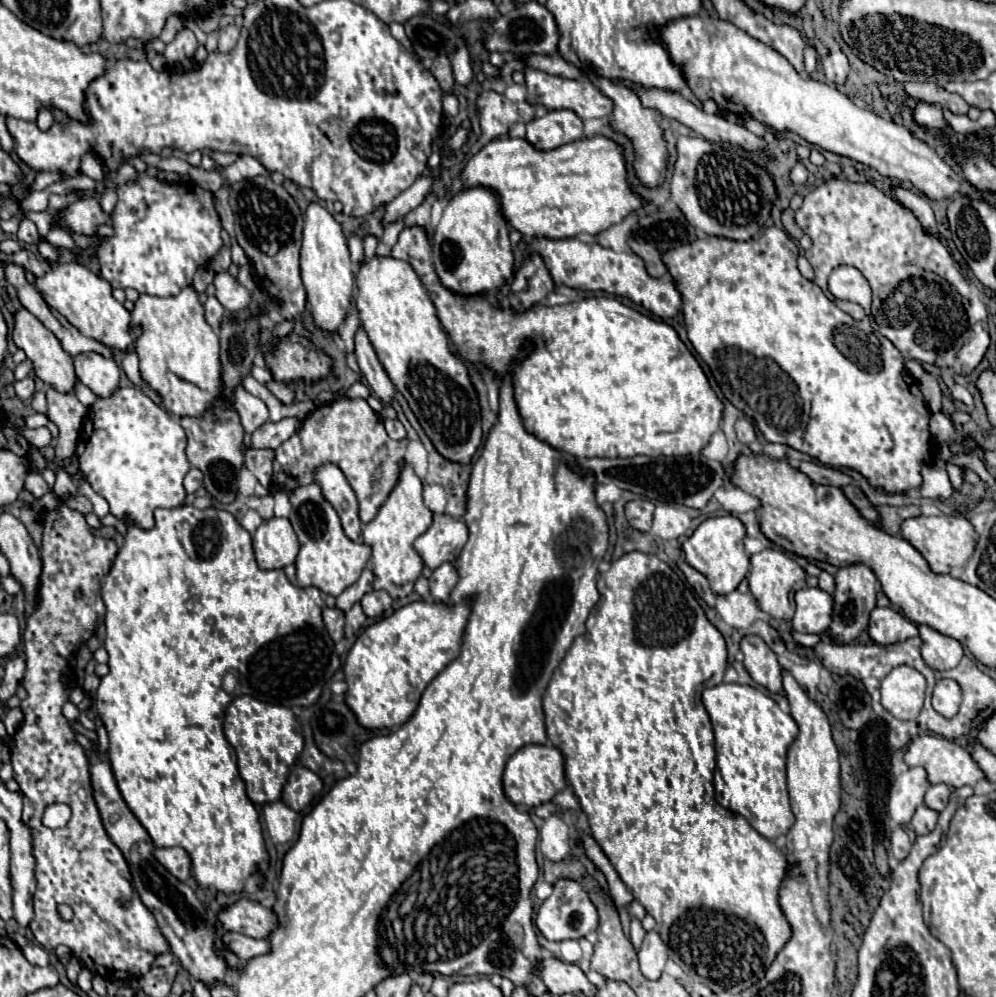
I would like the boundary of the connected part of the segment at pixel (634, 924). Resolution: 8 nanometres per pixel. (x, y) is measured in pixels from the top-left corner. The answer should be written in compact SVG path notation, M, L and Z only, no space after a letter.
M631 919L631 935L633 935L633 947L635 947L635 951L639 949L639 945L643 943L643 937L645 937L645 931L643 931L643 927L641 927L641 921L639 919Z

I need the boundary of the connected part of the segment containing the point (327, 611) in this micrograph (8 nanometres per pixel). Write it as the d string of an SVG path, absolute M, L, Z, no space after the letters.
M325 607L323 609L323 621L325 621L325 627L327 627L331 639L337 643L343 637L343 625L345 625L343 611L337 607Z

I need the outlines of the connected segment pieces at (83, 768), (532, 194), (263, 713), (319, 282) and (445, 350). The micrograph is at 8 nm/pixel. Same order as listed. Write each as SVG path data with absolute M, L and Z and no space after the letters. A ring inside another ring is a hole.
M61 505L57 511L47 511L43 515L43 527L45 527L43 529L43 547L41 547L43 573L41 573L39 603L33 609L33 613L27 617L27 629L25 629L27 671L25 671L23 687L27 691L27 697L21 701L25 719L23 719L21 729L15 733L15 747L11 749L13 779L19 783L19 789L23 795L23 821L33 829L33 835L35 835L33 847L35 847L35 859L37 859L37 869L35 869L37 891L35 891L35 901L33 901L35 917L29 923L29 929L31 929L33 937L37 939L37 943L47 951L53 951L57 945L67 945L73 953L83 953L83 949L87 949L87 957L91 961L95 957L95 963L105 963L103 967L99 967L99 975L105 979L121 979L121 981L139 979L141 975L145 975L149 971L149 965L155 959L153 953L143 949L143 909L141 907L145 907L145 905L141 903L139 907L135 907L137 893L133 891L133 885L127 879L123 879L123 877L129 877L129 871L125 867L127 861L125 861L123 853L119 851L119 847L109 839L109 835L101 823L97 805L93 801L87 755L85 755L83 747L77 745L75 733L69 727L69 721L61 713L63 703L69 699L69 687L65 683L61 683L61 679L69 671L69 659L73 657L73 653L77 653L81 643L95 633L99 617L105 615L105 603L101 597L101 581L105 581L105 577L111 569L109 565L113 565L113 559L117 555L117 545L113 539L93 537L85 523L85 517L79 511L69 509L67 505ZM77 589L83 591L81 599L75 597ZM51 803L67 803L73 811L69 823L63 829L49 829L41 823L41 811ZM105 865L117 867L121 877L111 877L111 889L103 889L105 887L103 879L99 885L99 877L95 877L95 895L89 897L89 901L87 901L87 873L93 873L97 867L105 867ZM125 897L133 897L133 901L129 901L129 905L125 907L125 913L121 913L119 923L109 925L105 919L101 919L97 915L97 911L109 909L115 901L125 901ZM59 903L67 903L73 909L73 913L75 913L73 921L67 923L57 915ZM119 933L123 933L125 941L119 937Z
M595 135L591 139L579 139L567 145L561 145L553 151L537 151L525 139L495 139L487 143L477 155L473 155L461 175L459 181L463 189L469 187L487 187L499 197L501 213L505 221L517 229L523 237L549 237L549 239L565 239L579 233L599 235L615 223L621 223L633 209L641 205L639 197L627 191L625 179L625 163L621 147L617 147L611 139L603 135Z
M241 695L235 697L227 707L223 731L227 741L233 745L237 753L239 775L245 781L247 797L255 805L279 799L281 789L287 781L289 767L297 761L299 753L303 751L301 725L293 715L293 711L283 705L271 705L259 701L251 695Z
M309 203L305 211L305 227L303 227L303 247L301 247L301 277L303 287L307 291L307 303L311 307L315 325L333 333L343 323L351 295L355 289L355 267L349 259L347 239L343 235L341 223L321 205Z
M373 257L357 271L357 311L377 357L397 391L407 399L441 457L469 465L481 445L481 407L463 361L449 349L427 289L409 263Z

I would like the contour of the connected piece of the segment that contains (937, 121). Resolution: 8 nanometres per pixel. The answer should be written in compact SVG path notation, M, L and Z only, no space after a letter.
M921 103L915 107L915 121L923 125L925 129L935 129L941 131L945 127L943 111L937 103Z

